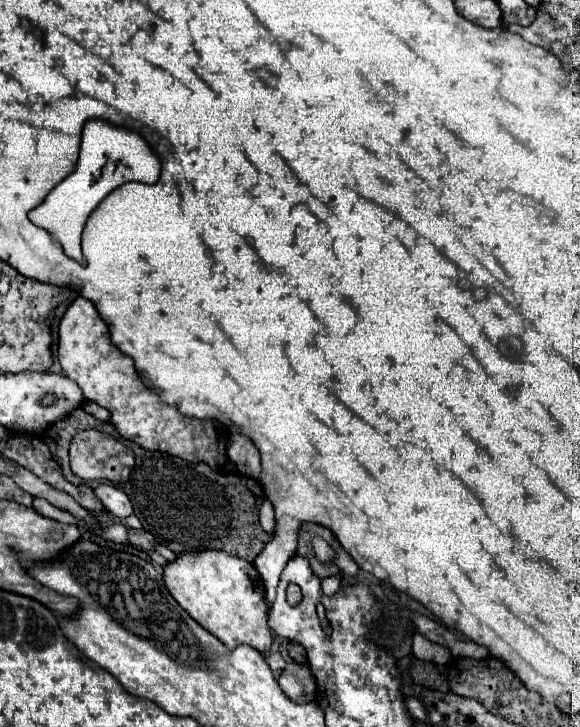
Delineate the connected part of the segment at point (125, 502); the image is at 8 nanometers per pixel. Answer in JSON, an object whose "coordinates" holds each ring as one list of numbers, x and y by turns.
{"coordinates":[[99,484,95,488,95,496,101,500,105,510,115,514,117,518,127,518,129,514,133,514,133,506,129,498,125,496,125,492,115,488,113,484]]}

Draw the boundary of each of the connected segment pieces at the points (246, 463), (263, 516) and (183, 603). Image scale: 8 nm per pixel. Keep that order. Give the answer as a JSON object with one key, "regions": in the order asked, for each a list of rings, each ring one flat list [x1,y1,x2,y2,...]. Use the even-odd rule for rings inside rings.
{"regions":[[[233,434,229,440,229,446,227,446,227,456,237,464,237,470,243,476,249,476,249,478,259,476,259,472,261,472,259,450,247,436]],[[265,498,263,500,263,506,261,506,261,512,259,512,259,520,261,520,261,526,265,532,273,532,275,530,275,514,273,514,273,506,271,502]],[[219,550,181,554,175,562,165,566,163,580,177,604,227,648,233,650,239,644,249,644,259,652,271,648,273,638,267,626,265,590,251,562]]]}

